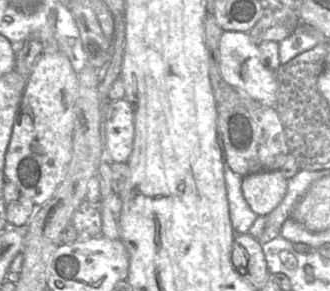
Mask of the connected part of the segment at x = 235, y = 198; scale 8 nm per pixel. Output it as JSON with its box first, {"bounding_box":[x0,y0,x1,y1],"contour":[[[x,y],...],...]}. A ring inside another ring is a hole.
{"bounding_box":[223,145,258,234],"contour":[[[225,145],[223,146],[226,162],[223,162],[224,176],[229,204],[231,225],[236,234],[248,233],[258,215],[252,211],[242,192],[243,176],[236,174],[228,164]]]}

